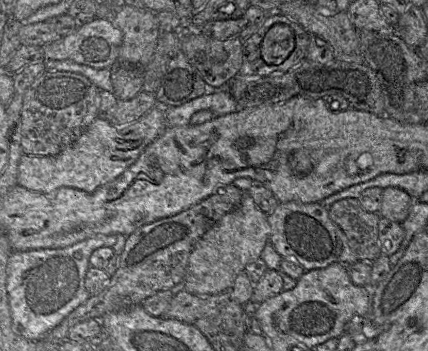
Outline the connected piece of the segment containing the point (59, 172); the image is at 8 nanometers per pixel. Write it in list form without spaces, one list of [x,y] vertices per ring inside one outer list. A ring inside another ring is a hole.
[[[155,105],[139,119],[124,126],[114,126],[107,120],[95,117],[79,138],[58,154],[23,154],[18,165],[17,184],[41,193],[50,193],[60,187],[93,192],[122,174],[166,128],[164,107],[160,105]]]

